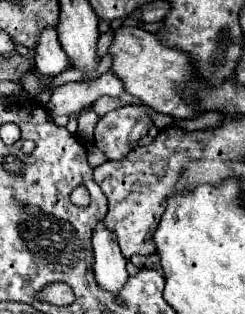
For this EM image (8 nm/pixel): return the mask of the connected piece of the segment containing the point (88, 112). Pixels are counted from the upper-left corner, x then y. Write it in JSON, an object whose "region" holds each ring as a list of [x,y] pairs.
{"region":[[[84,109],[80,115],[78,115],[78,131],[76,131],[76,135],[80,137],[80,141],[86,145],[86,147],[90,147],[94,141],[92,141],[92,137],[94,137],[94,127],[96,127],[96,123],[98,123],[98,115],[92,111],[92,109]]]}

